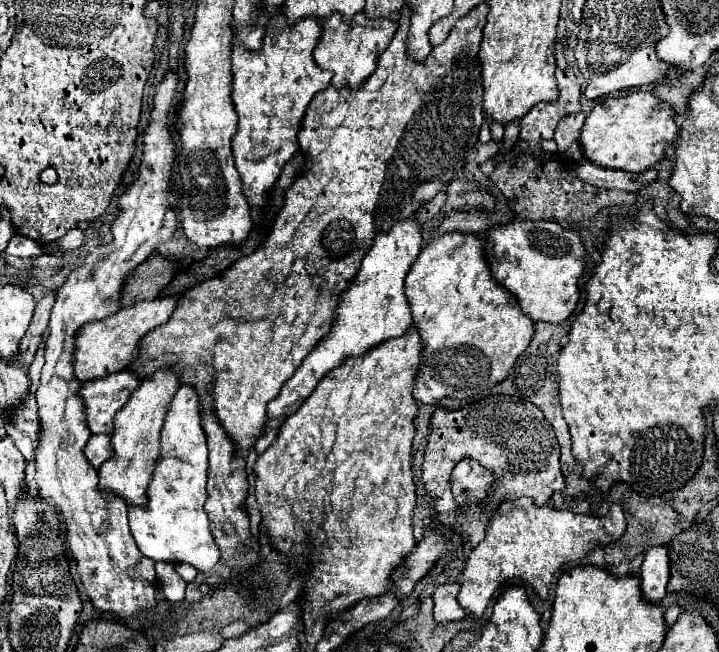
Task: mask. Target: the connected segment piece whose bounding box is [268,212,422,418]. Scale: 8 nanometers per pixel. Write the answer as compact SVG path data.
M416 214L394 222L388 232L380 232L374 238L372 248L364 256L364 264L360 266L354 280L350 280L348 288L342 292L340 302L336 306L336 316L330 332L314 346L314 350L302 360L294 376L282 386L280 394L268 404L270 418L288 418L300 408L300 402L316 388L316 384L334 368L342 366L350 356L362 356L380 346L390 338L398 338L410 332L412 328L412 312L408 300L404 296L404 278L420 254L422 248L422 226L416 220Z

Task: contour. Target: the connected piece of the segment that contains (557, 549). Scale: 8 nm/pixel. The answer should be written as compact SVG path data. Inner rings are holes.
M532 498L504 500L488 524L486 538L472 548L470 558L462 570L462 588L458 594L460 606L470 610L476 618L484 614L494 592L500 584L506 584L510 578L522 578L534 586L540 598L548 596L550 582L554 574L584 556L566 556L566 550L576 550L586 554L596 546L610 544L618 540L626 530L626 518L620 504L614 504L608 512L608 522L604 518L594 518L586 514L574 514L570 510L556 510L550 504L536 506ZM570 544L570 546L568 546Z

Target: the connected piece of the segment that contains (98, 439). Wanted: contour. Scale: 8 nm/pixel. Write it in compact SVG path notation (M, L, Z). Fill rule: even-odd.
M94 434L94 436L88 440L84 452L86 452L86 458L90 460L90 464L92 464L94 468L102 466L102 462L104 462L110 454L114 454L114 450L110 450L110 436L106 436L106 434Z

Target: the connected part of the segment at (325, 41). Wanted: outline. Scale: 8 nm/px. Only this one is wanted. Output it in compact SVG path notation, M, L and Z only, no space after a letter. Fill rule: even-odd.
M334 12L326 22L324 22L324 32L320 38L320 44L314 50L314 60L318 66L324 70L334 72L332 86L342 88L350 86L356 90L376 68L376 58L388 48L392 36L396 34L398 22L386 20L386 18L366 18L364 12L354 16L350 22L342 18L342 14Z

